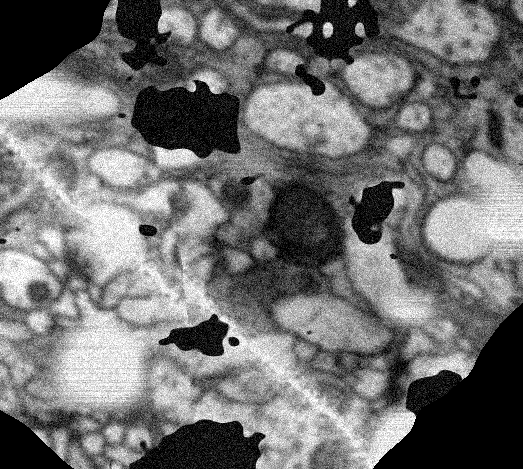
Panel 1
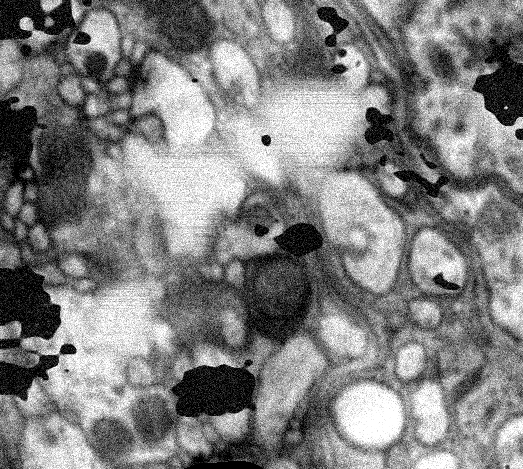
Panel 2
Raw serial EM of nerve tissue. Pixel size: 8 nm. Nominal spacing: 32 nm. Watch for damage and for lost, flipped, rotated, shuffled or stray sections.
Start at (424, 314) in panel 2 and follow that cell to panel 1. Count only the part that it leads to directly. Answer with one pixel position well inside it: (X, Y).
(418, 116)

